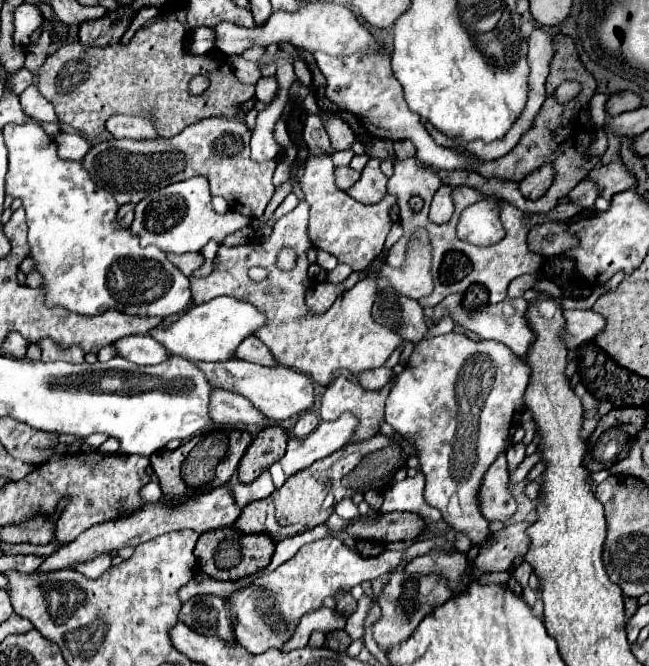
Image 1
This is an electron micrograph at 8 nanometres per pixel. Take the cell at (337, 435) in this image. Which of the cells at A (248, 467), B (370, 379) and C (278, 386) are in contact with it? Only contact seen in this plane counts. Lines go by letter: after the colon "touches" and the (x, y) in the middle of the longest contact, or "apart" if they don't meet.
A: touches (285, 449)
B: apart
C: apart

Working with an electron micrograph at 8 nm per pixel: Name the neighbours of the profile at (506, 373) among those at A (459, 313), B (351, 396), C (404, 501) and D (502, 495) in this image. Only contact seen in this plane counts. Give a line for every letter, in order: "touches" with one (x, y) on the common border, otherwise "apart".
A: touches (506, 345)
B: touches (386, 397)
C: touches (428, 502)
D: touches (481, 485)

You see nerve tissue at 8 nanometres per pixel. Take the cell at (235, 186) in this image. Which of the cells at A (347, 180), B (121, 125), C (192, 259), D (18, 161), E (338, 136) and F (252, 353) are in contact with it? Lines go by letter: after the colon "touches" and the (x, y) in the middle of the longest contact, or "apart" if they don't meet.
A: apart
B: touches (136, 139)
C: apart
D: touches (100, 186)
E: apart
F: apart

